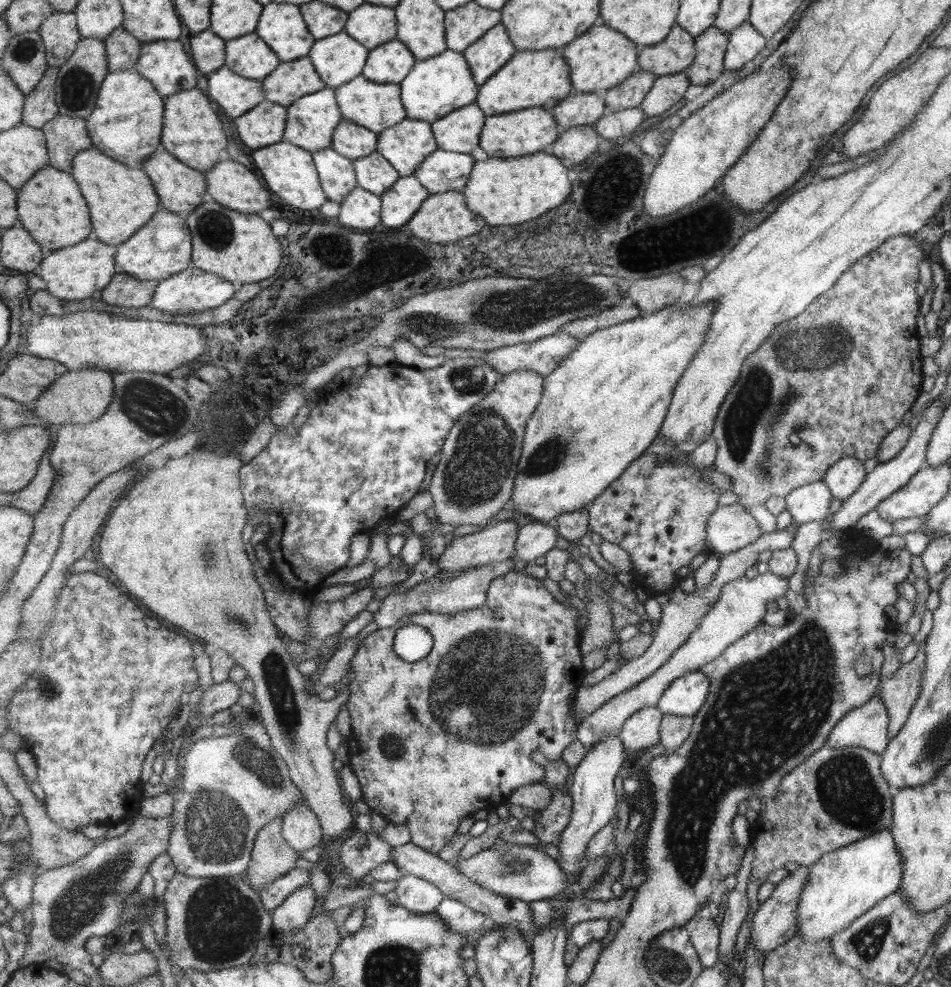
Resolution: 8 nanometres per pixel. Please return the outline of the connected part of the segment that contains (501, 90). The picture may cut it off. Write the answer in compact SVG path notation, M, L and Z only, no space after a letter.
M549 48L543 51L518 51L514 59L501 68L488 83L480 88L477 103L494 116L532 107L553 109L575 92L572 67L564 48Z

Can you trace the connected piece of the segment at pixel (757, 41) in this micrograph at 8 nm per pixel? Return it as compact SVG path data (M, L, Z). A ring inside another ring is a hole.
M746 20L742 25L729 32L731 42L728 43L727 58L724 59L724 68L735 72L744 71L745 64L750 62L766 46L767 38L760 35L756 28Z

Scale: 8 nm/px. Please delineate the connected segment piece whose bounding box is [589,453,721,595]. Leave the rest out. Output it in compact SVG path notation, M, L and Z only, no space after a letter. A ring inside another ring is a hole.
M645 453L631 468L622 475L604 495L590 508L590 528L603 536L604 540L624 547L630 554L635 565L634 576L637 585L647 585L651 581L656 594L670 595L680 586L680 570L692 564L692 558L704 550L707 526L712 512L719 508L720 490L702 478L704 469L699 470L688 460L688 465L678 466L676 458L669 464L660 464L657 454Z

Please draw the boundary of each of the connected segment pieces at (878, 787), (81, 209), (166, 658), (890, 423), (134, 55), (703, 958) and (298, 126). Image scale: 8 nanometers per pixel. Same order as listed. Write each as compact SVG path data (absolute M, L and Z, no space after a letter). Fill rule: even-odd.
M824 746L784 775L776 795L760 798L763 808L755 823L749 825L751 851L755 853L752 878L765 879L770 872L784 867L786 862L798 862L809 867L823 854L891 828L895 790L882 775L880 766L881 754L864 747L833 749Z
M51 164L38 171L19 191L20 223L48 252L74 247L92 232L91 205L73 173L64 172Z
M82 572L82 574L74 574L67 581L67 586L60 595L60 602L56 608L56 620L50 626L50 632L46 632L41 645L43 646L42 666L34 670L34 676L28 678L28 684L24 684L22 688L16 690L12 708L10 708L11 730L19 733L25 740L24 748L36 754L36 762L38 764L38 781L45 791L45 798L49 815L58 824L66 829L81 830L83 826L90 824L102 824L102 822L122 823L131 821L138 815L142 814L142 804L146 800L144 796L144 782L142 778L142 768L144 762L148 758L148 754L152 752L154 744L158 738L164 736L164 732L168 732L168 726L176 720L176 710L180 710L182 706L182 698L184 694L190 694L194 690L201 688L201 676L196 666L198 662L193 640L174 632L172 628L168 628L167 624L161 623L161 619L146 614L128 593L124 594L118 586L106 582L104 576L96 574L96 572Z
M898 235L890 237L884 244L880 244L874 252L862 256L856 264L850 268L836 281L836 284L815 298L812 304L796 318L791 318L776 325L770 336L750 355L743 364L742 374L738 382L731 388L728 399L724 400L722 410L716 419L715 439L718 454L713 469L725 474L732 482L732 492L738 496L738 503L744 509L752 506L764 505L771 497L785 498L793 489L822 481L826 472L838 460L844 457L853 457L862 462L875 458L878 455L881 441L902 423L902 416L914 405L916 398L921 394L922 358L920 350L920 339L916 330L916 316L920 312L921 297L916 293L916 286L920 280L918 264L928 260L922 249L922 245L912 235Z
M124 26L106 41L110 72L135 70L143 54L143 41Z
M698 918L696 928L692 930L692 945L698 950L700 962L705 968L713 967L719 960L719 926L712 918Z
M327 87L324 90L302 96L292 106L289 106L286 141L292 141L310 152L323 151L335 142L335 132L344 120L343 109L339 103L336 89Z

